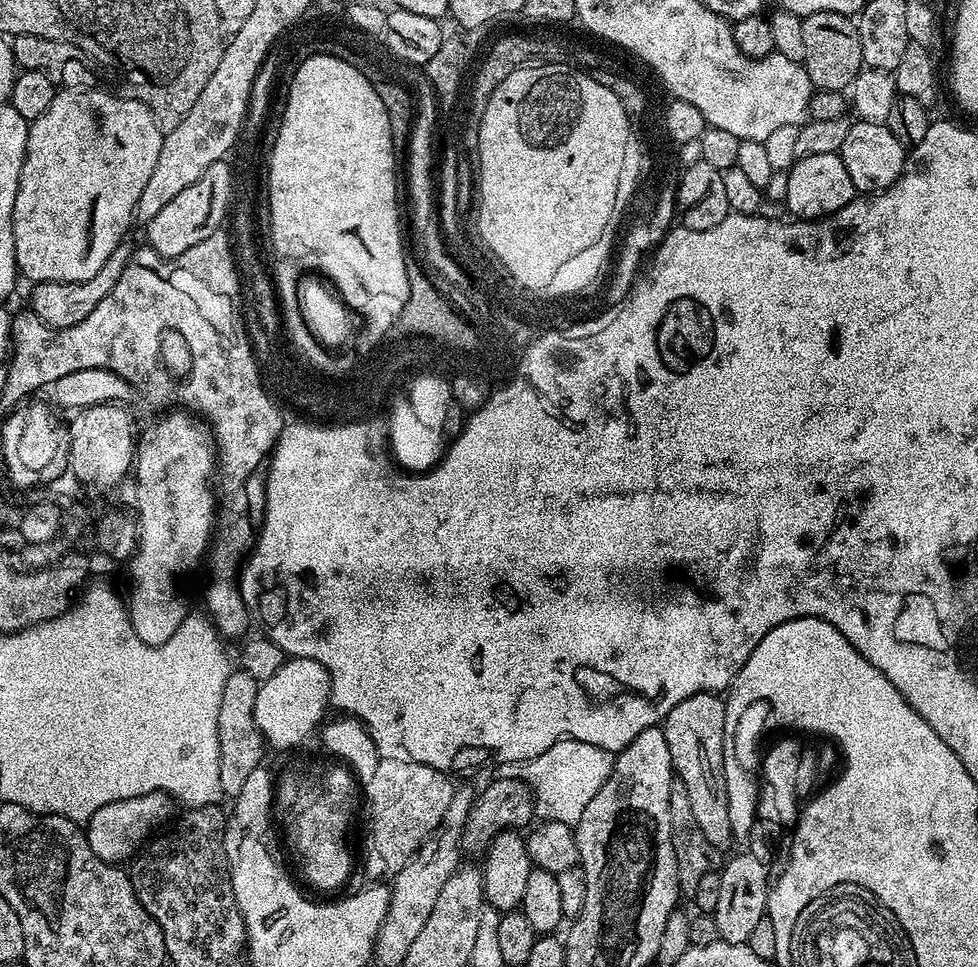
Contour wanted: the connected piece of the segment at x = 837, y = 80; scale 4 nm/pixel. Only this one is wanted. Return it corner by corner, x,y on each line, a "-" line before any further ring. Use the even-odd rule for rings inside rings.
820,9
807,13
801,19
802,43
805,53
801,64
817,91
839,92
851,87
854,77
864,66
861,58
861,40
855,23
844,15

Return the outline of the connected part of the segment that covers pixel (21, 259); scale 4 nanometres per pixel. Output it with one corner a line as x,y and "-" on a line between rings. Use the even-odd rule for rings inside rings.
72,88
69,92
57,91
54,102
50,102
50,110
42,114
42,118
31,121
28,126
28,141
24,165
20,175
20,189
14,198
14,214
12,229
14,230
14,250
16,251
16,267
19,275
28,282
49,280
50,282
78,282
86,278
94,278
98,270
110,258
113,250
122,243
128,227
134,224
138,198
142,198
142,189
150,182
150,174
154,174
154,166
158,163
158,154
162,150
164,132
156,121
156,115
142,102
130,100
123,94
115,96
112,92
103,92
100,88

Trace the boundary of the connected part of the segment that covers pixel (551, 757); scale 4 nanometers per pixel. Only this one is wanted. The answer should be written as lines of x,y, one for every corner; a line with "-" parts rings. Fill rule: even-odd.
560,740
538,758
523,761
519,765
518,776
531,786
536,803
542,812
544,808
548,820
574,826
582,818
586,806
590,806
594,796
598,794
598,790
602,790
602,786
607,782
613,763
613,753
598,746
590,746
590,742

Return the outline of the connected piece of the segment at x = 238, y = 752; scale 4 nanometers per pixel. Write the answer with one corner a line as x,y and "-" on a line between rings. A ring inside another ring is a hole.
243,670
229,671
226,678
226,687
222,689
222,702
218,705
218,750
220,751
220,769
222,770
222,782
224,783
224,796
235,798
240,792
242,782
254,774
254,770
263,765
264,752
266,753
263,736
256,726
254,714
254,702
256,701
257,680

